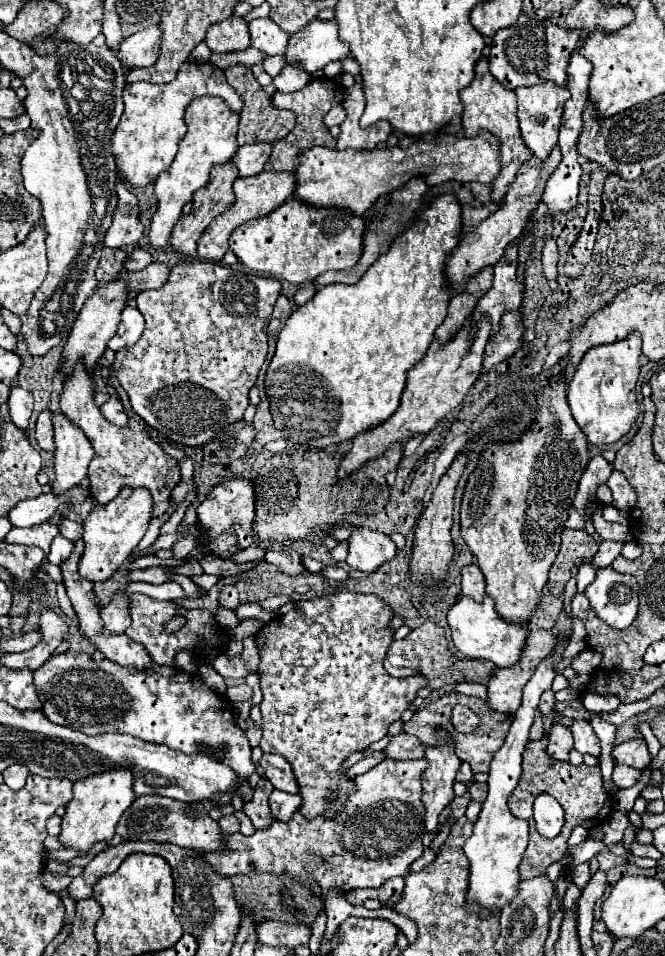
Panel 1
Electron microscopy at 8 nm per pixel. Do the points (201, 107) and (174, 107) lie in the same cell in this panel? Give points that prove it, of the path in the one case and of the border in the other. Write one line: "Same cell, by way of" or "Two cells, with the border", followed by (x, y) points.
Two cells, with the border (178, 147), (178, 144), (187, 132), (185, 111), (192, 103), (192, 100), (202, 96), (222, 98), (228, 105), (228, 108), (234, 114), (239, 115)

